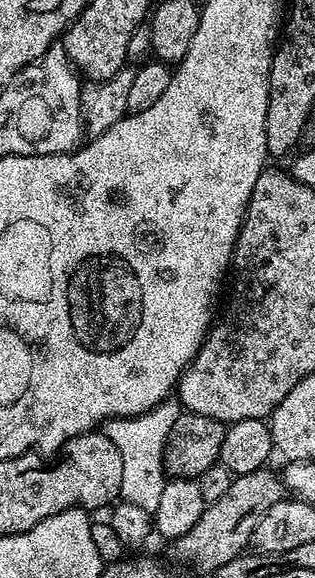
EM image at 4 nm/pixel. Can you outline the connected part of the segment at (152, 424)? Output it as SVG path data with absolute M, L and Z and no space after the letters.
M167 399L149 409L147 413L135 417L114 417L105 422L100 429L105 437L116 443L116 451L120 451L120 463L124 466L120 478L121 500L136 503L136 507L144 507L144 511L152 515L160 503L160 495L164 495L164 487L168 480L164 447L168 443L172 423L176 423L179 412L179 402Z

